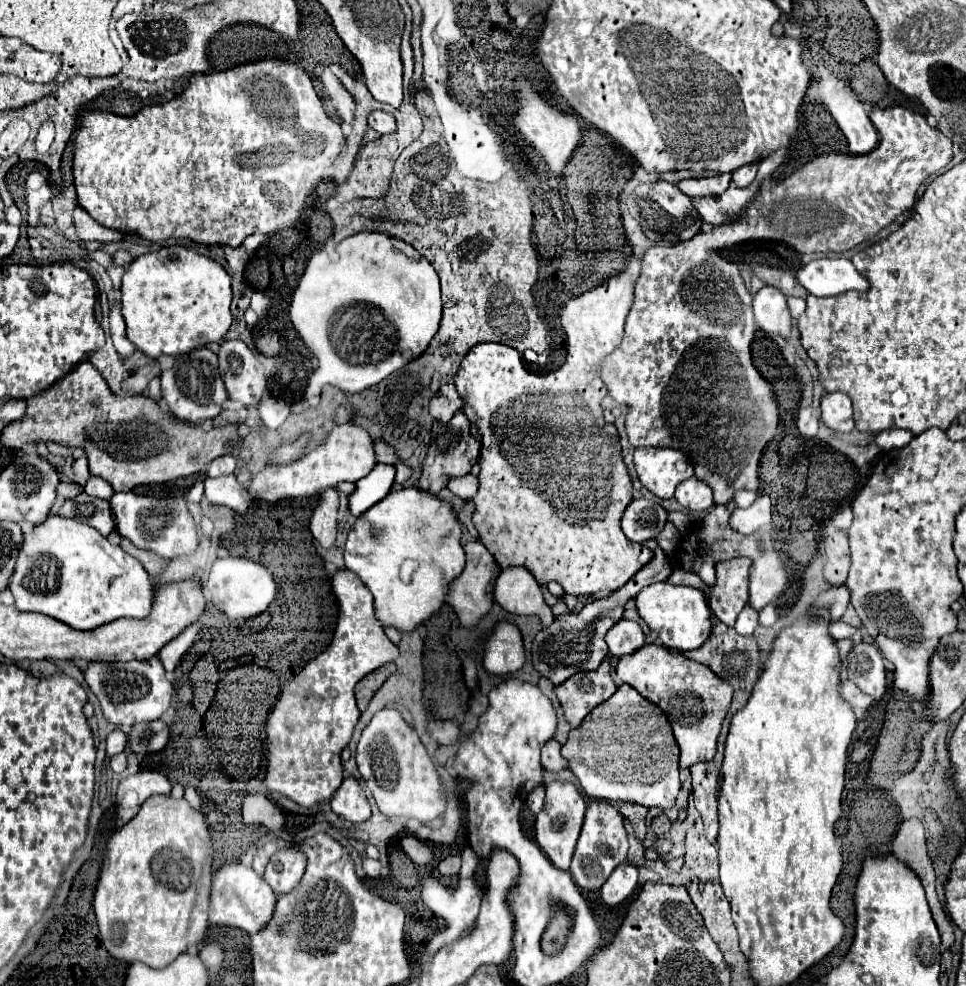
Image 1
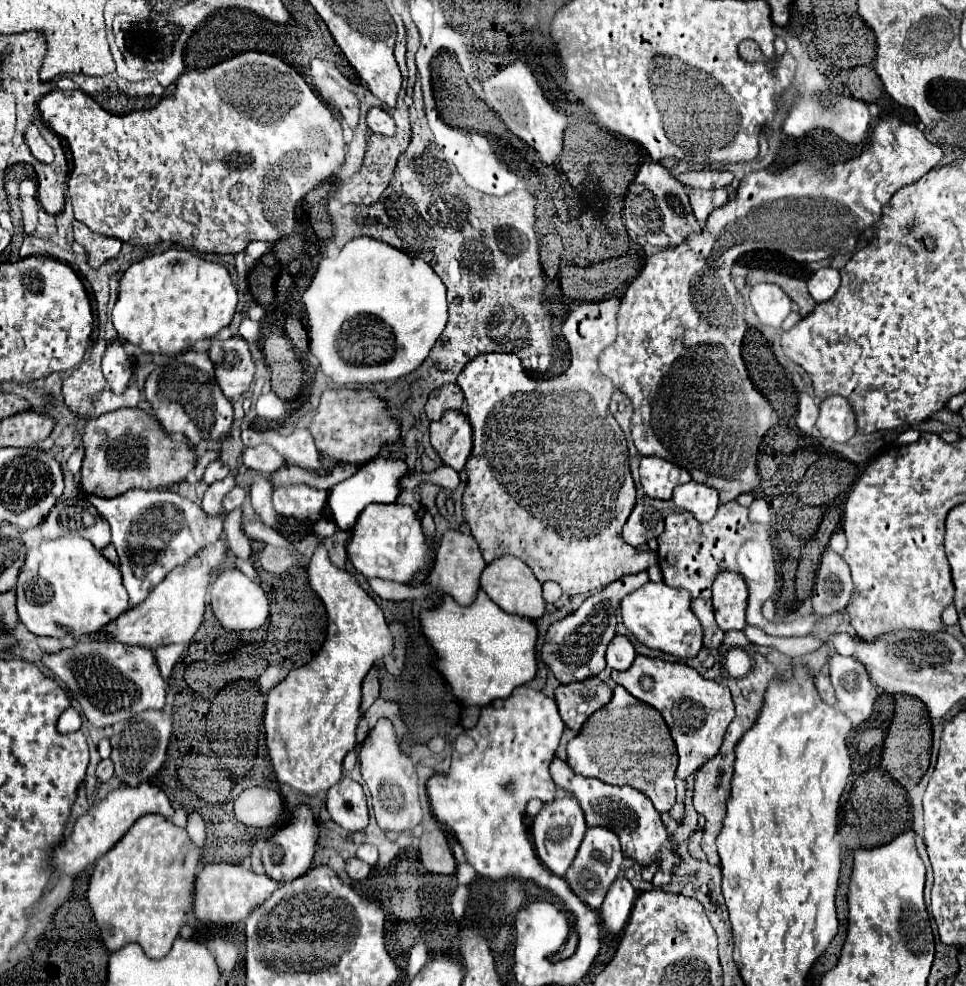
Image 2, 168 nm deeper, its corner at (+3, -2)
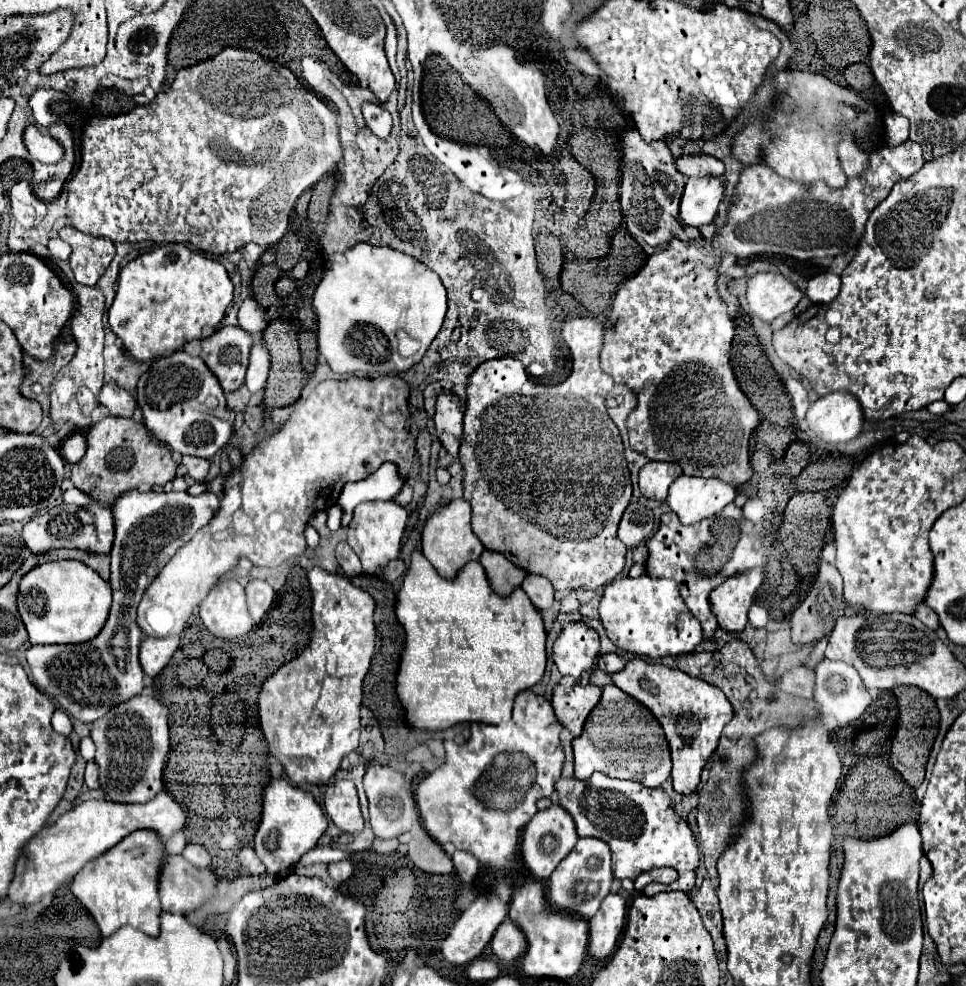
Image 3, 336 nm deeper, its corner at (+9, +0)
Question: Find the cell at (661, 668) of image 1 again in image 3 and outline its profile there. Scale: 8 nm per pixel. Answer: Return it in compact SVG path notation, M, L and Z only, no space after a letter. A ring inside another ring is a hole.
M643 659L629 661L623 671L613 673L611 677L621 691L643 703L661 723L673 759L673 789L681 795L695 793L701 781L701 771L717 749L723 727L733 719L733 707L725 693L683 671L659 663L647 663Z

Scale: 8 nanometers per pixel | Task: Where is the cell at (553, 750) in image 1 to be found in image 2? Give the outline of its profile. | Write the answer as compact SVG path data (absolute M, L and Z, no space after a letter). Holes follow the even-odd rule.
M555 757L551 761L549 769L551 769L551 777L553 777L555 785L569 791L569 793L573 793L573 797L579 801L589 827L601 825L601 827L607 827L607 829L615 831L621 839L623 853L633 857L641 865L649 865L651 861L661 859L661 869L655 875L655 887L663 887L663 885L669 883L671 869L673 869L677 857L671 851L667 831L661 823L661 813L655 811L651 801L645 795L641 795L641 791L635 791L629 785L613 787L613 785L607 785L599 779L585 779L581 775L575 775L575 771L571 771L571 767L559 757Z

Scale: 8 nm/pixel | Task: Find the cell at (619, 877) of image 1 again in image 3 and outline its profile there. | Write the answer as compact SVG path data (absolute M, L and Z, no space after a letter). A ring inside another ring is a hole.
M607 895L599 911L589 919L589 955L595 961L607 961L615 949L625 925L625 899Z

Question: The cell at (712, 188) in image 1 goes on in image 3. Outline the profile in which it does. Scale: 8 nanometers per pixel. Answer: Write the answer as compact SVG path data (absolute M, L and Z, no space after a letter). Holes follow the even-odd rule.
M691 153L675 159L677 169L685 177L721 177L725 167L717 157L705 153Z

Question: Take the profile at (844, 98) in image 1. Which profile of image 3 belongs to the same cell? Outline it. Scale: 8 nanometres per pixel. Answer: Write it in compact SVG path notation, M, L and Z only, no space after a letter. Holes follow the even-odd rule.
M719 177L687 179L683 197L679 203L679 221L691 227L711 225L719 203L725 197L725 183Z

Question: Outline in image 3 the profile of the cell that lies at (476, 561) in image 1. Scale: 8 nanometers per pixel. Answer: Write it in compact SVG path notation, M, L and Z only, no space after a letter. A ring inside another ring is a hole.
M463 497L453 499L451 503L439 507L425 521L421 543L423 543L423 553L429 559L429 563L445 579L453 579L459 567L463 567L471 559L479 559L479 555L485 551L483 543L477 539L477 535L471 529L471 503Z

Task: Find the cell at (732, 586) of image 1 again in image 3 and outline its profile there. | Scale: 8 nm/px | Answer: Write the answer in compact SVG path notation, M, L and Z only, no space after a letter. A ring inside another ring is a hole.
M751 569L747 573L729 577L711 591L711 609L723 631L739 633L745 629L747 611L753 605L753 595L763 581L763 573L763 569Z

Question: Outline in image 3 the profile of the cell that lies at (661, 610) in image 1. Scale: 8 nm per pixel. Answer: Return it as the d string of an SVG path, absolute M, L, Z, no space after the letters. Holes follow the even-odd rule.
M641 575L637 579L623 577L611 581L605 585L605 593L599 603L599 619L607 637L619 649L639 657L645 655L649 659L693 653L703 639L701 625L689 613L673 579L653 579L649 575Z

